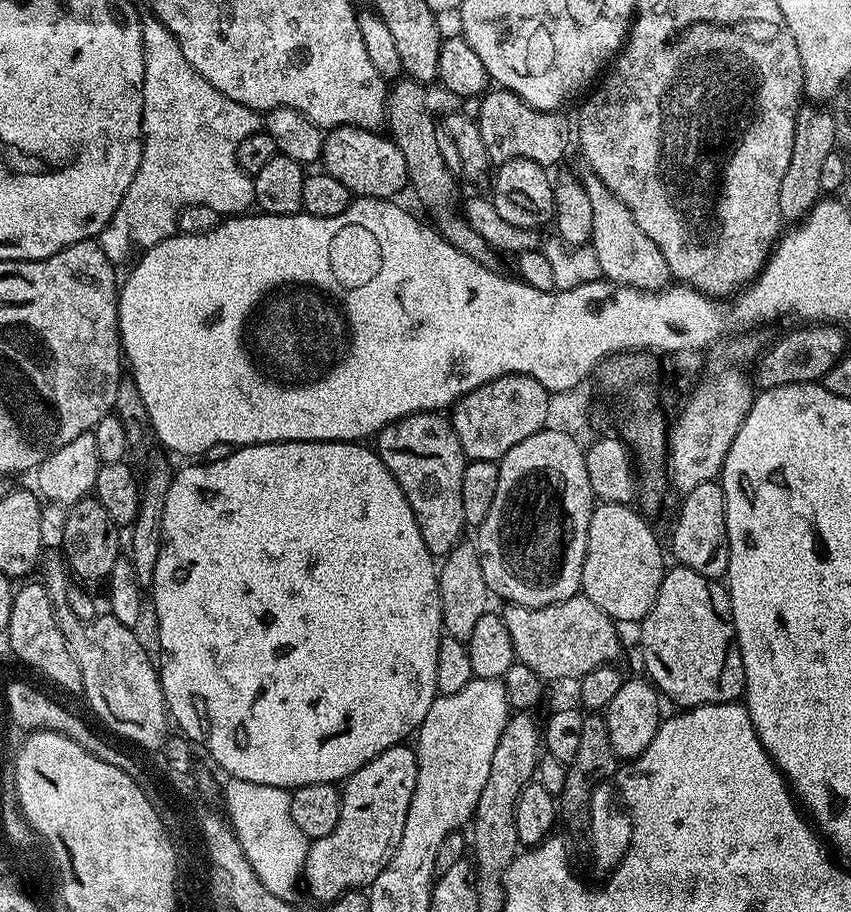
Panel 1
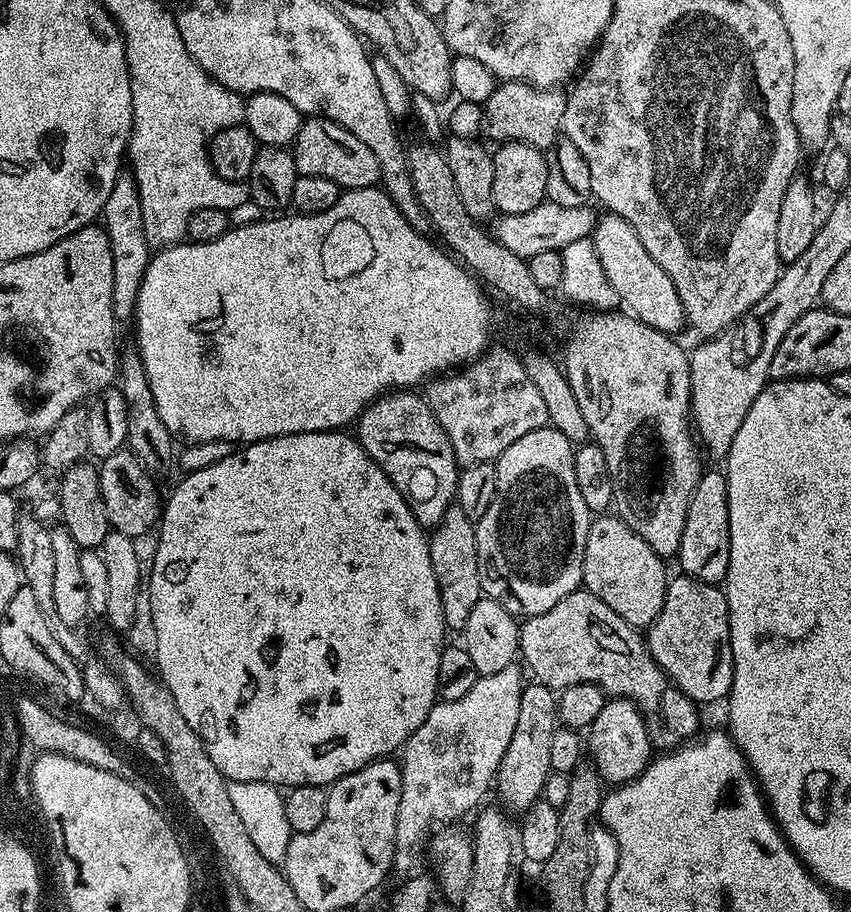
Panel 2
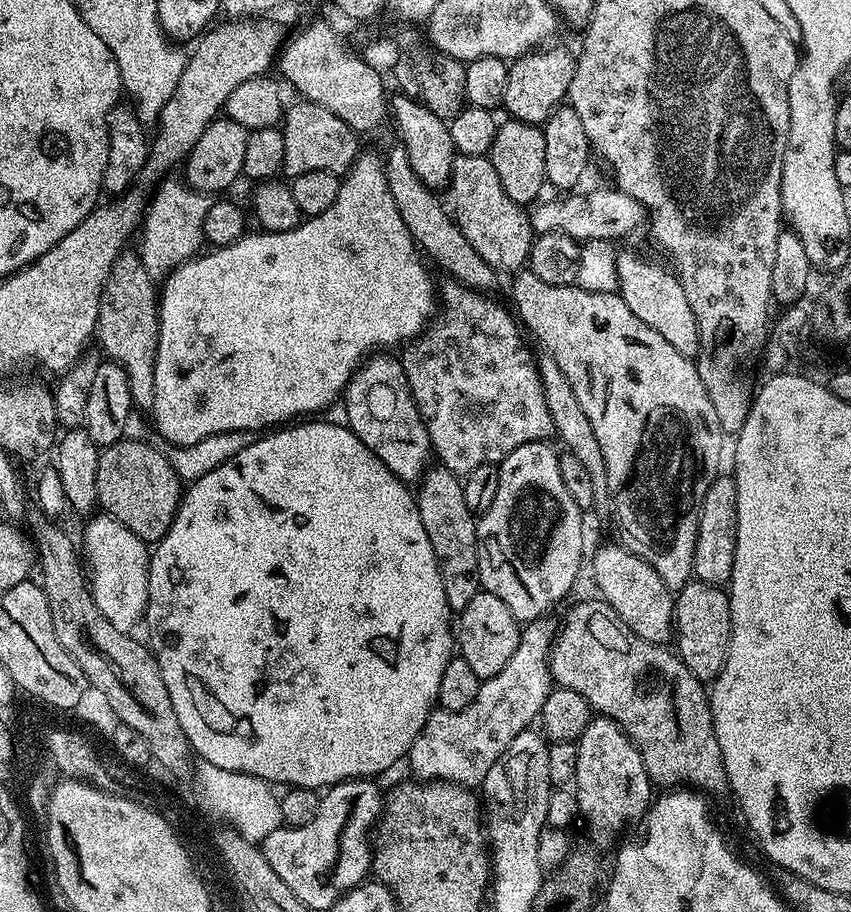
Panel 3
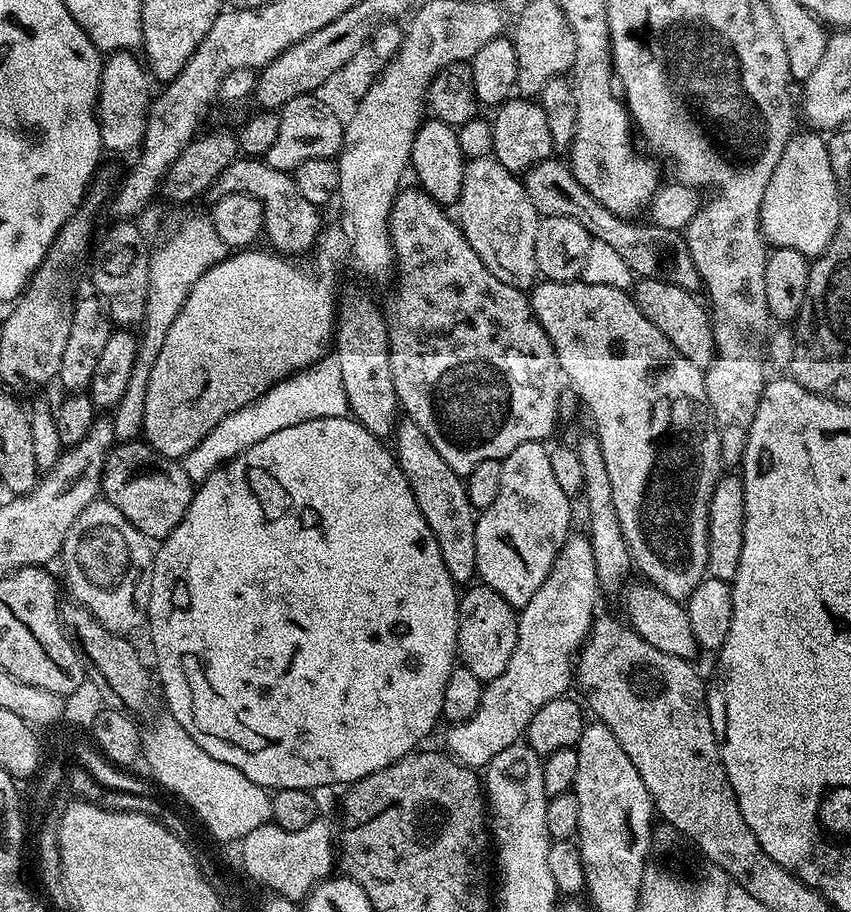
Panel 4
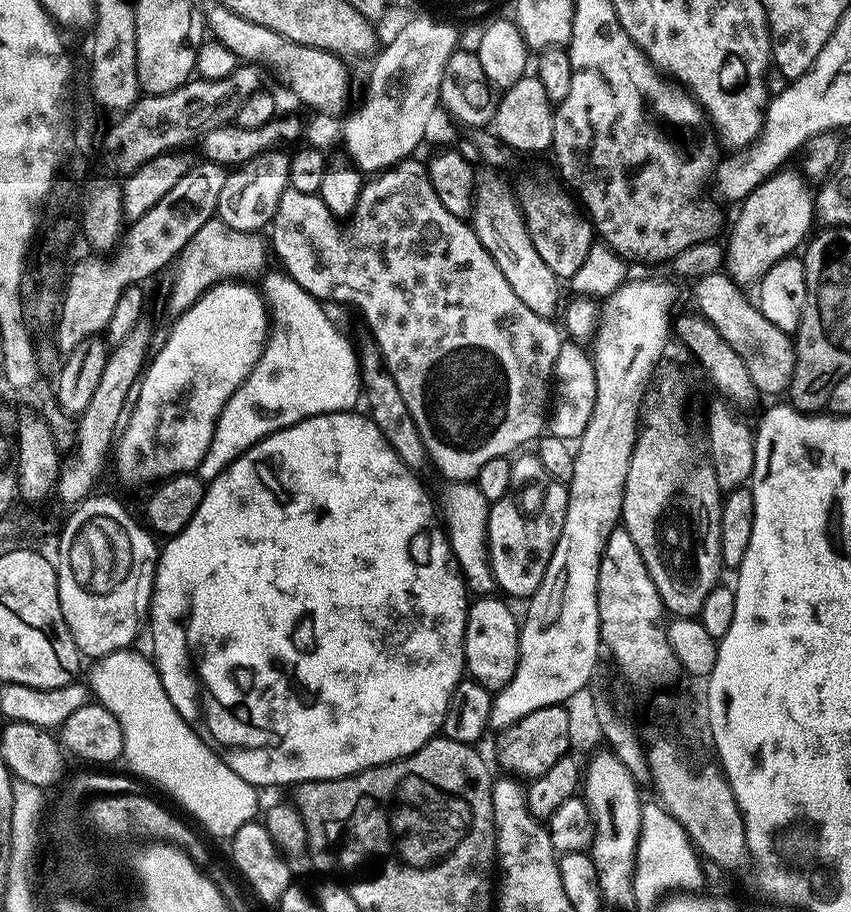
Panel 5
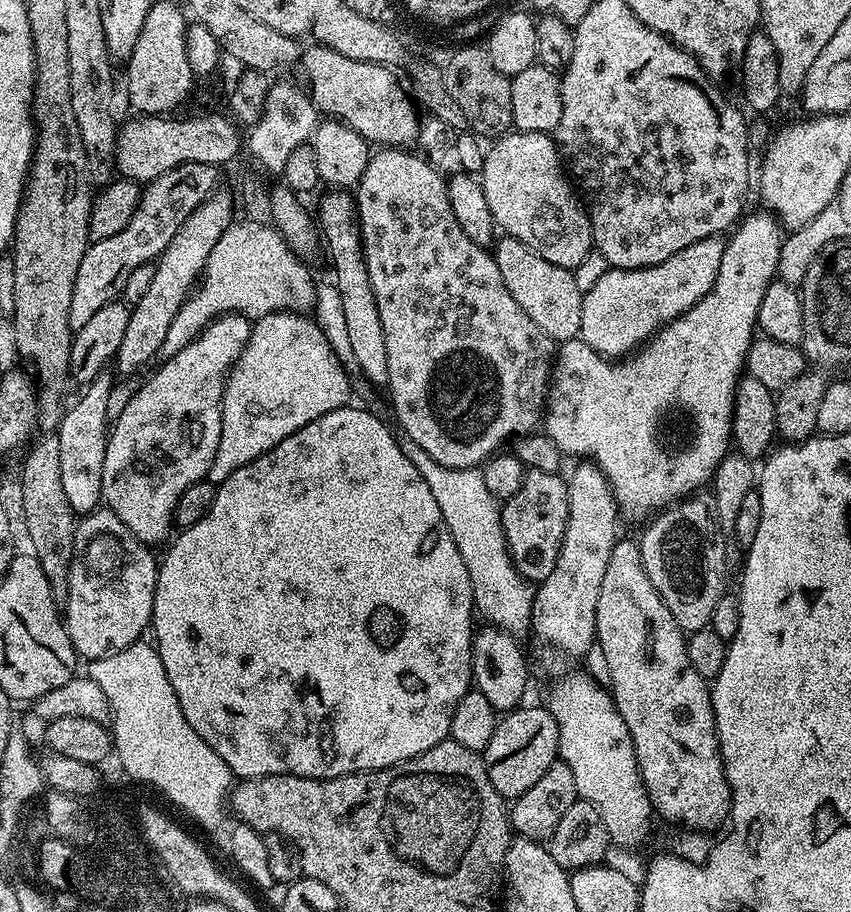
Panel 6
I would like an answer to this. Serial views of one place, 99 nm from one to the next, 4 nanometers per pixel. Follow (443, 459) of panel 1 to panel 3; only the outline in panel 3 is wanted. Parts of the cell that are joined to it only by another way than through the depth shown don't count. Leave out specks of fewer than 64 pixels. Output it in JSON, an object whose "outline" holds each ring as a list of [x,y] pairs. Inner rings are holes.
{"outline":[[[372,354],[367,357],[357,367],[356,371],[352,374],[352,379],[348,381],[348,387],[344,389],[342,393],[342,403],[344,405],[344,409],[346,410],[346,414],[348,415],[348,423],[347,427],[352,429],[352,433],[359,438],[371,452],[376,455],[377,458],[383,462],[384,465],[398,477],[399,480],[405,482],[416,482],[423,477],[426,469],[429,467],[430,461],[428,461],[428,456],[430,460],[430,453],[432,452],[432,443],[430,442],[430,438],[428,437],[428,431],[426,430],[426,426],[424,425],[424,420],[420,416],[420,411],[418,410],[418,406],[414,402],[414,398],[412,397],[412,391],[410,390],[410,386],[408,385],[408,379],[406,378],[406,374],[404,373],[403,363],[399,359],[396,360],[392,356],[376,356],[380,354]]]}

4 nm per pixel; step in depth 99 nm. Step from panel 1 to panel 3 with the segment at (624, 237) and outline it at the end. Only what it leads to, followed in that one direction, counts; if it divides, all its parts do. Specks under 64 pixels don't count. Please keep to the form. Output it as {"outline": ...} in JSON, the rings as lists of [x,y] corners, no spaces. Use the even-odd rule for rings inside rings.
{"outline":[[[621,251],[617,258],[619,296],[624,299],[626,306],[634,310],[637,318],[642,318],[646,326],[658,330],[678,354],[689,358],[700,352],[700,331],[694,318],[694,310],[690,310],[690,302],[686,302],[686,290],[682,290],[680,278],[675,271],[659,268],[656,264],[647,264],[640,256],[632,252]]]}

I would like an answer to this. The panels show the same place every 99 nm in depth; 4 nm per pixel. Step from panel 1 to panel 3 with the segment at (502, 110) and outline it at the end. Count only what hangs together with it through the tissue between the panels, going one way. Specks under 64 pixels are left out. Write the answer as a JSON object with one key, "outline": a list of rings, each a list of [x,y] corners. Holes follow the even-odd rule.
{"outline":[[[548,48],[545,52],[541,50],[533,50],[525,54],[525,56],[518,56],[511,61],[508,69],[508,77],[506,78],[506,94],[504,95],[504,102],[502,105],[503,111],[508,111],[507,115],[513,120],[521,120],[527,124],[534,124],[537,126],[543,125],[547,120],[548,115],[559,108],[562,101],[567,97],[568,87],[576,73],[576,56],[573,53],[568,53],[564,48]]]}

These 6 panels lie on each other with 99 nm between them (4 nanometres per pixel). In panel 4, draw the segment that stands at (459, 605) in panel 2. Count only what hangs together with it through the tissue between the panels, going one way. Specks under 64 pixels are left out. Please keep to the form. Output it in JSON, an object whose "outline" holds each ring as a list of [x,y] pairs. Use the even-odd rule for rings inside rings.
{"outline":[[[404,418],[396,425],[394,433],[394,455],[402,474],[406,474],[406,482],[410,482],[410,490],[414,494],[414,502],[418,502],[418,510],[422,510],[422,518],[426,518],[426,526],[434,534],[434,542],[438,542],[438,550],[442,554],[442,562],[446,562],[446,570],[450,570],[450,578],[457,586],[468,586],[473,583],[476,571],[476,518],[477,509],[473,508],[466,494],[466,483],[450,466],[446,466],[446,458],[434,450],[430,438],[422,434],[422,426]]]}

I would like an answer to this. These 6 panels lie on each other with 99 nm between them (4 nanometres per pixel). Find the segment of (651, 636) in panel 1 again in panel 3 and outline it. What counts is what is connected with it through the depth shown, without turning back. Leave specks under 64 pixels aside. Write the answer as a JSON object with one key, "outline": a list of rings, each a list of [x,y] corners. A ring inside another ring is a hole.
{"outline":[[[695,578],[686,587],[679,589],[674,596],[674,648],[685,666],[702,682],[715,680],[726,662],[726,654],[732,637],[732,605],[730,596],[723,587],[704,584]]]}

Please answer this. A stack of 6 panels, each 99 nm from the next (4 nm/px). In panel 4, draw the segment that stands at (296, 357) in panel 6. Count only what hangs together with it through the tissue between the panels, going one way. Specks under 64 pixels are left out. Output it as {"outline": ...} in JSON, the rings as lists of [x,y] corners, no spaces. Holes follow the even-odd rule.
{"outline":[[[325,358],[312,367],[304,369],[303,372],[296,372],[292,376],[287,376],[285,380],[279,380],[273,388],[266,390],[252,404],[222,418],[222,422],[218,422],[218,426],[214,426],[214,430],[210,430],[210,434],[206,434],[206,438],[202,438],[198,446],[194,446],[194,450],[190,450],[190,454],[182,457],[182,463],[188,477],[194,482],[199,482],[210,478],[214,470],[228,464],[235,456],[250,450],[250,446],[262,442],[262,438],[270,438],[270,434],[278,434],[278,430],[286,430],[286,426],[298,426],[298,422],[310,422],[314,418],[338,418],[346,415],[349,415],[348,399],[346,390],[342,386],[342,374],[338,370],[335,359]]]}

